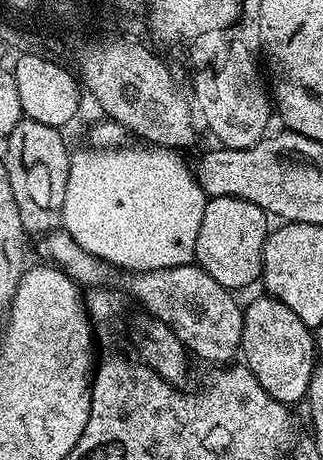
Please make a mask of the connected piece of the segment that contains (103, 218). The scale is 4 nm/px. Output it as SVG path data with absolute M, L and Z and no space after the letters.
M159 146L128 147L87 150L71 157L72 165L66 178L63 231L69 232L82 250L102 258L113 269L125 268L128 274L193 263L198 226L202 226L202 214L209 197L204 195L193 169L180 157L183 155L179 151Z

